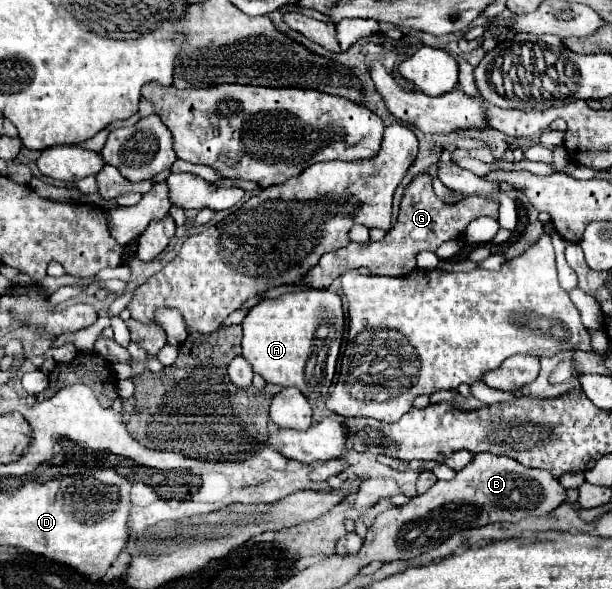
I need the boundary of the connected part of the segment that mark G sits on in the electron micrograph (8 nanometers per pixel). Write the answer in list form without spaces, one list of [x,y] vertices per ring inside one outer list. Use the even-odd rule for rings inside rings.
[[[424,172],[418,174],[404,190],[402,202],[400,202],[400,214],[396,224],[386,232],[386,238],[380,242],[350,242],[346,248],[336,250],[332,254],[326,254],[306,278],[302,278],[302,284],[308,288],[328,288],[334,278],[354,270],[354,268],[368,268],[372,274],[382,276],[404,276],[406,272],[412,272],[416,268],[416,254],[422,250],[436,252],[436,248],[446,240],[456,240],[462,236],[464,228],[480,218],[480,216],[492,216],[498,218],[498,202],[496,200],[484,200],[480,196],[468,196],[466,200],[458,204],[446,204],[442,202],[432,188],[432,178]]]

